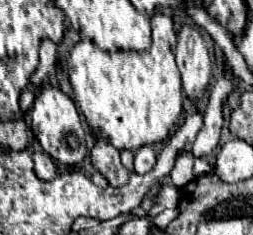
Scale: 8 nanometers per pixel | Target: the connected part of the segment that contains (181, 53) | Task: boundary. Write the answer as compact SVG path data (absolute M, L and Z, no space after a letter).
M191 25L181 27L181 31L177 33L175 57L183 79L183 91L191 99L201 97L211 79L211 61L205 41L195 27Z

